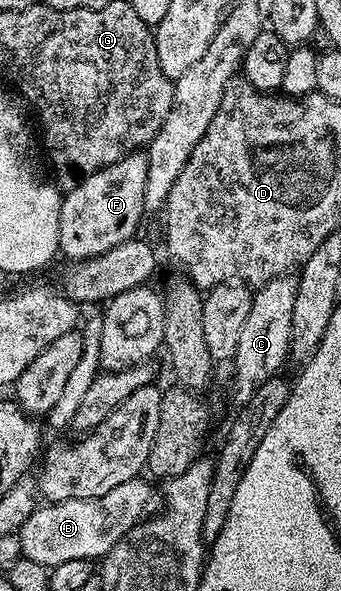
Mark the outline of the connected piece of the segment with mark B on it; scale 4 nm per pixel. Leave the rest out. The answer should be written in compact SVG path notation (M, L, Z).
M144 478L122 482L122 486L114 486L114 490L98 498L45 503L26 518L18 533L24 551L23 559L45 564L49 570L74 558L99 561L134 525L156 515L161 507L161 493L154 485L147 484Z

